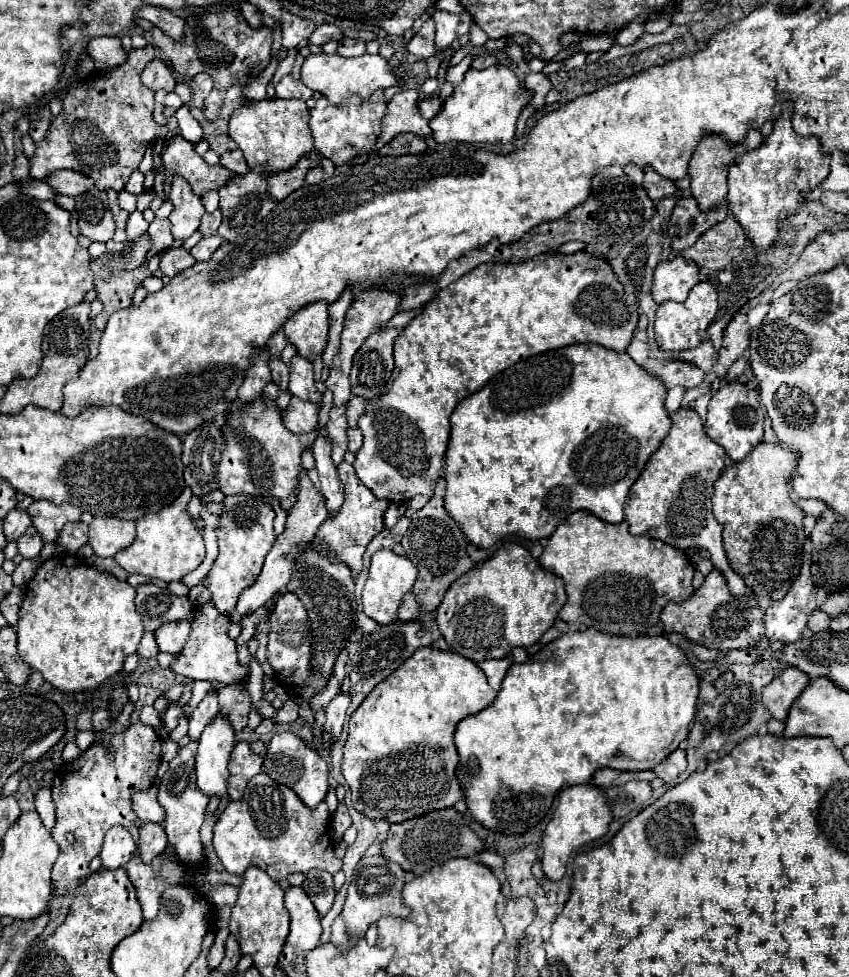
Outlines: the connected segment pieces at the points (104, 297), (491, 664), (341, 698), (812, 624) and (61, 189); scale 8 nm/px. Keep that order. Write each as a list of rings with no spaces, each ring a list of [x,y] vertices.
[[[100,255],[92,261],[94,271],[94,289],[98,293],[98,299],[102,301],[104,309],[102,315],[110,317],[112,313],[130,307],[134,291],[142,285],[142,281],[152,275],[146,265],[140,265],[140,269],[132,271],[120,271],[120,273],[108,273],[104,269],[108,261],[108,255]]]
[[[490,659],[490,661],[480,661],[478,667],[486,673],[490,687],[498,691],[500,685],[502,685],[502,679],[504,679],[508,667],[510,667],[510,661],[508,661],[508,659],[498,659],[498,661]]]
[[[338,693],[330,705],[326,707],[326,731],[330,731],[334,735],[334,739],[340,737],[342,733],[342,725],[344,725],[344,717],[346,717],[346,709],[350,705],[350,693]]]
[[[816,609],[816,611],[810,615],[810,619],[808,619],[808,627],[810,627],[814,633],[822,633],[822,631],[828,631],[830,621],[832,621],[832,619],[830,619],[824,611]]]
[[[54,171],[52,175],[48,175],[46,179],[56,193],[60,195],[70,195],[70,197],[78,197],[80,193],[86,193],[88,189],[94,189],[94,181],[90,177],[84,177],[84,173],[76,173],[76,171]]]

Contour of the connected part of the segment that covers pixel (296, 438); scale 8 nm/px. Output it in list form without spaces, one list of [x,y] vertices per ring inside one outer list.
[[[327,389],[322,395],[322,407],[319,411],[318,427],[314,433],[306,435],[294,435],[288,433],[288,429],[282,425],[282,415],[280,409],[272,403],[266,405],[264,401],[256,401],[248,407],[240,407],[238,401],[234,401],[228,409],[230,413],[230,423],[224,431],[226,435],[226,447],[222,453],[222,461],[218,467],[218,487],[224,495],[236,495],[236,493],[246,493],[246,495],[270,495],[274,499],[286,499],[294,495],[300,489],[300,475],[302,475],[302,463],[300,455],[304,447],[308,447],[314,439],[316,433],[326,426],[329,421],[329,413],[332,408],[333,395]]]

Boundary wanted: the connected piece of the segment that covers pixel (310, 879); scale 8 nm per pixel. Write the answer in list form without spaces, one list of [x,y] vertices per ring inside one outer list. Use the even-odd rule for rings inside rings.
[[[312,869],[306,873],[306,879],[302,883],[304,893],[308,895],[308,899],[314,903],[316,911],[320,913],[320,917],[324,917],[334,901],[334,881],[332,875],[328,871],[320,871],[320,869]]]

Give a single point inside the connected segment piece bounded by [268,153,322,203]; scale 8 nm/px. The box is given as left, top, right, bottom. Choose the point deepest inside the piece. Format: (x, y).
(279, 186)

